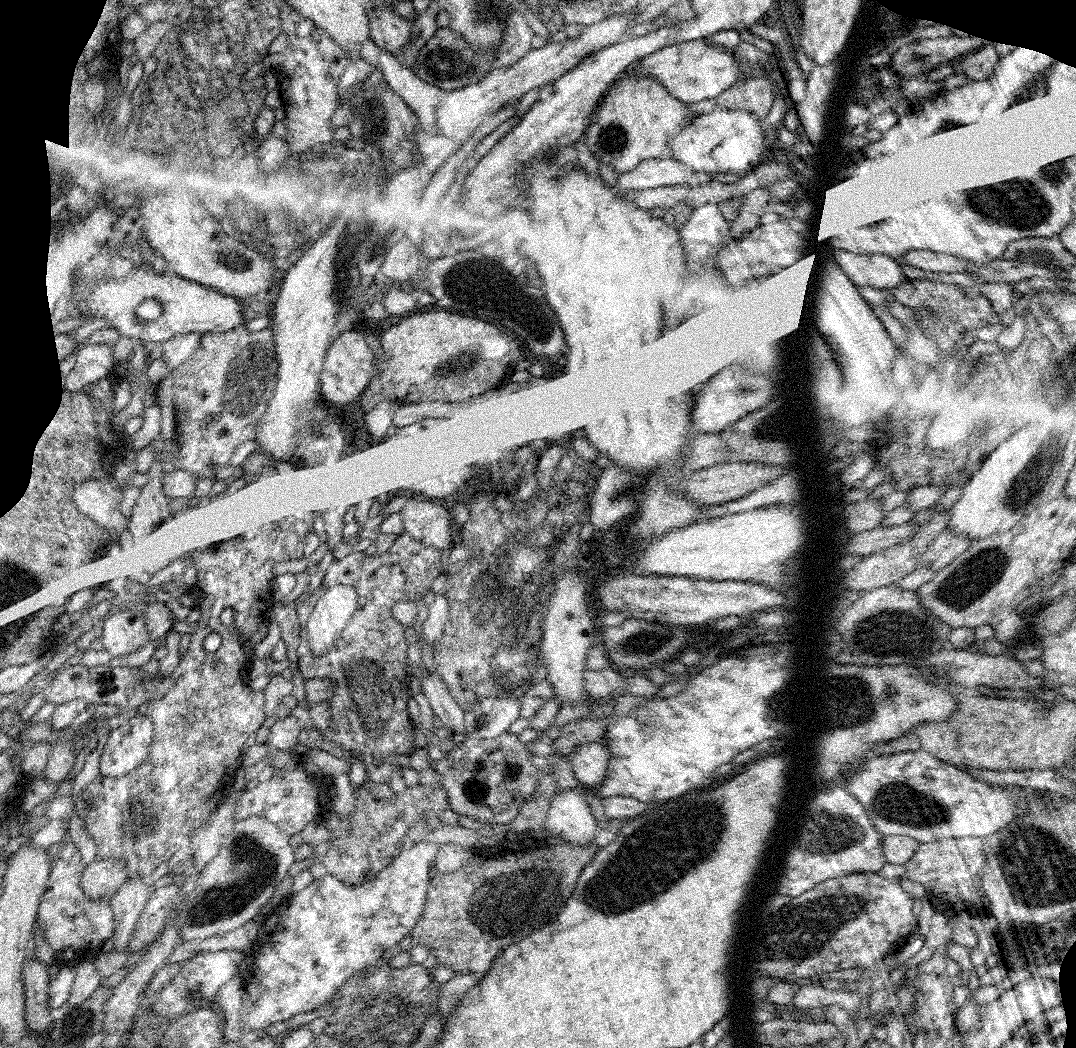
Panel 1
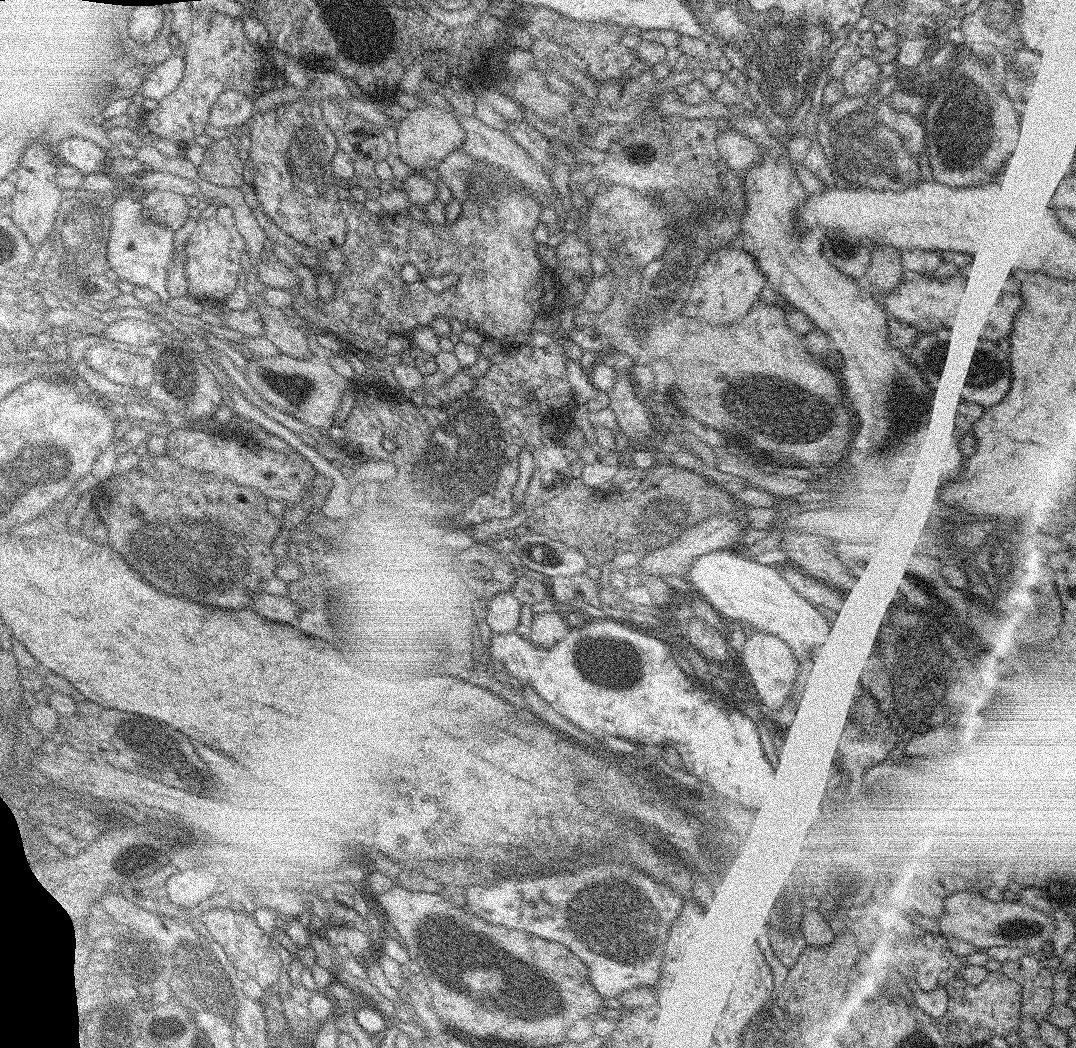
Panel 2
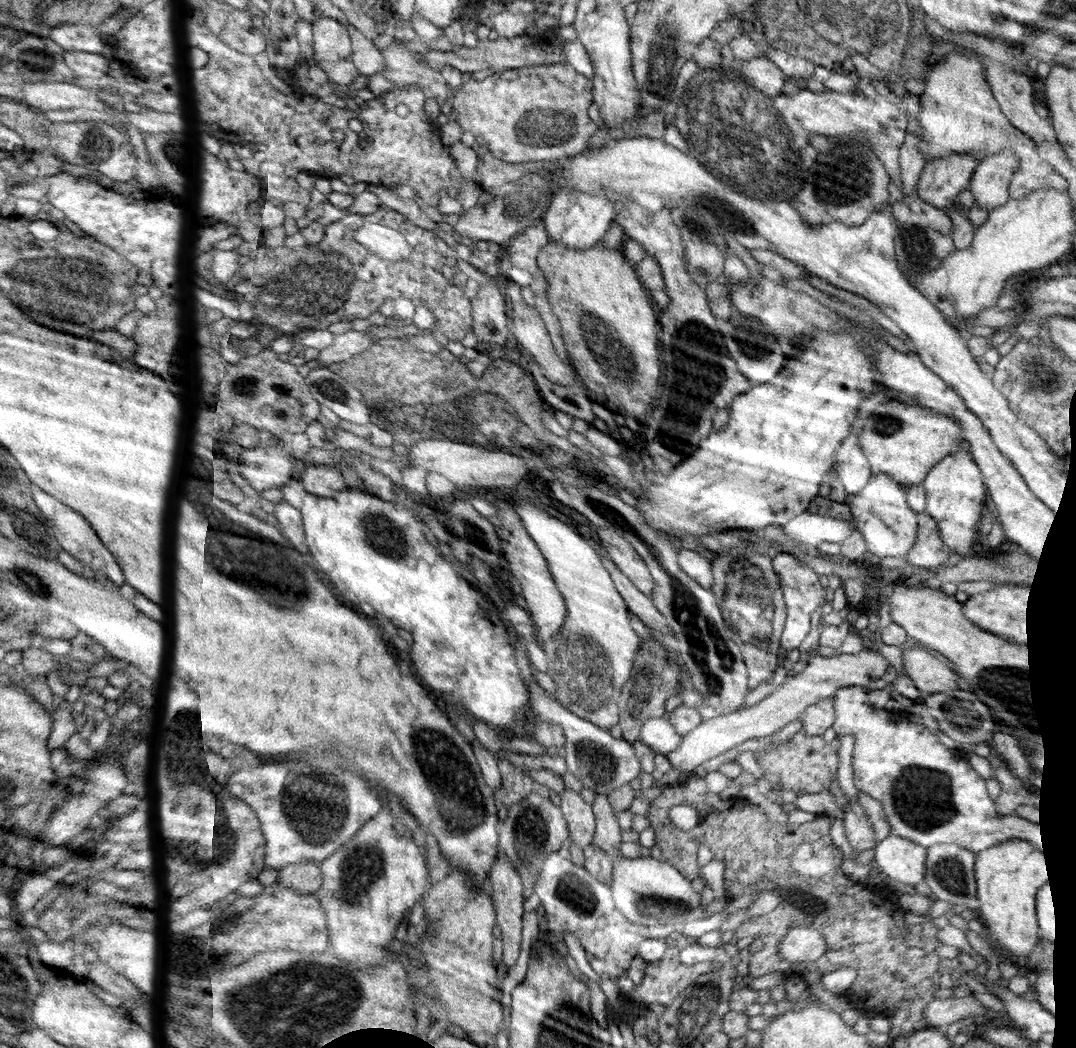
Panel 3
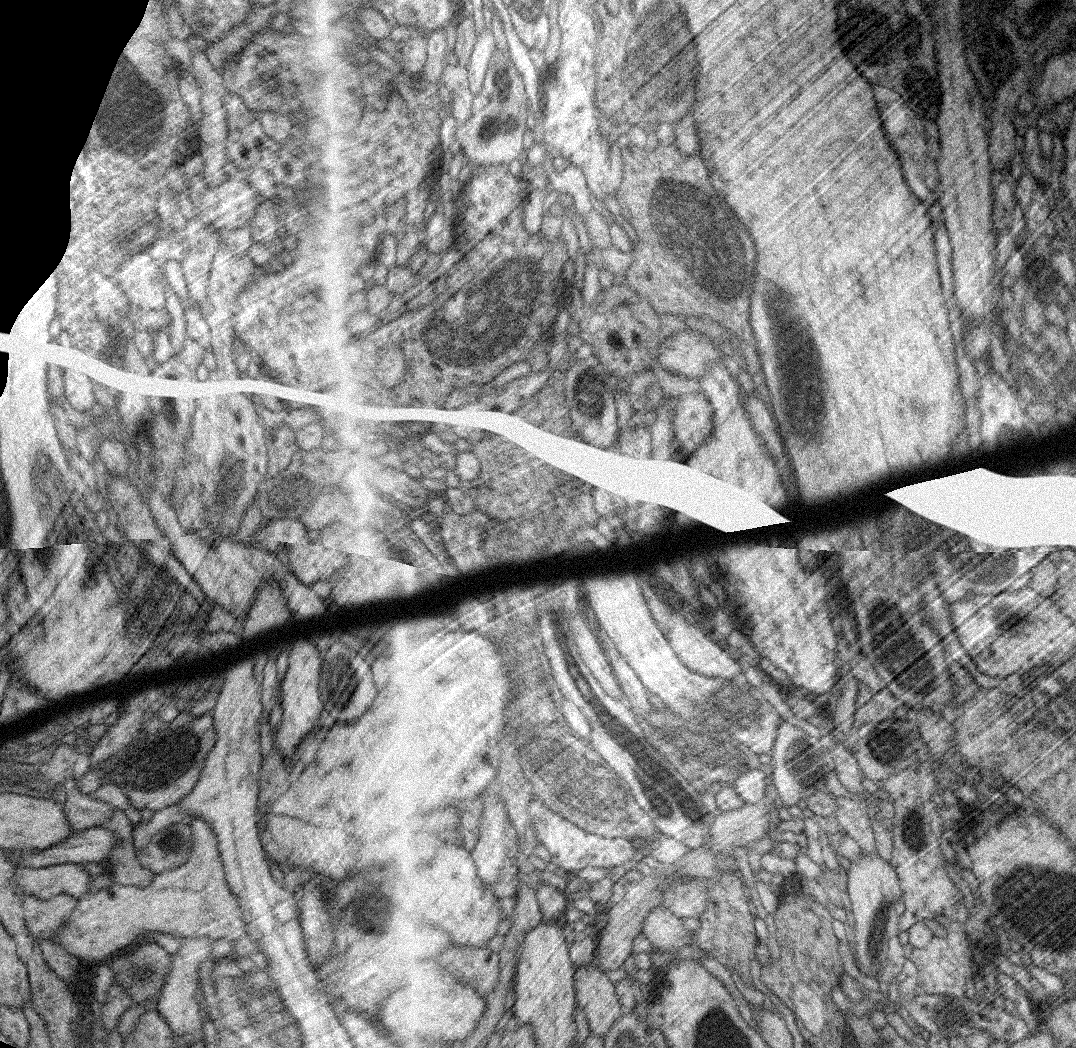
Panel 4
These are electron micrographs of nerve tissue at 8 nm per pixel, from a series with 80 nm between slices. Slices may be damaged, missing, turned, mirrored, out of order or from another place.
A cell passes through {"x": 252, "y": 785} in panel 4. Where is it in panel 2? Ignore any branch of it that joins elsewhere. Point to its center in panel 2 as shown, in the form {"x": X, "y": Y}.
{"x": 932, "y": 217}

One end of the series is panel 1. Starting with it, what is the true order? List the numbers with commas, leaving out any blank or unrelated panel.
1, 3, 4, 2

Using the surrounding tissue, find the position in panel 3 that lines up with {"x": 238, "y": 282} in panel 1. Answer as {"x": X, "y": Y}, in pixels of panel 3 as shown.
{"x": 639, "y": 90}

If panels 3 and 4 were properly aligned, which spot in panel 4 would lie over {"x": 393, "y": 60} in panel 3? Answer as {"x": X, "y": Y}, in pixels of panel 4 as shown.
{"x": 222, "y": 277}

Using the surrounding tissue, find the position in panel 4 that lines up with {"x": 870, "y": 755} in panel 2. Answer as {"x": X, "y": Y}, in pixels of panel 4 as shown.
{"x": 771, "y": 733}

